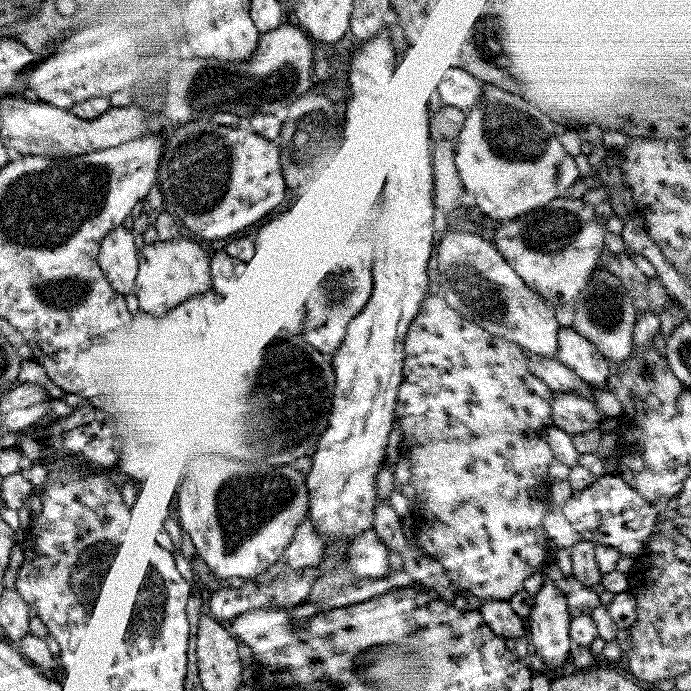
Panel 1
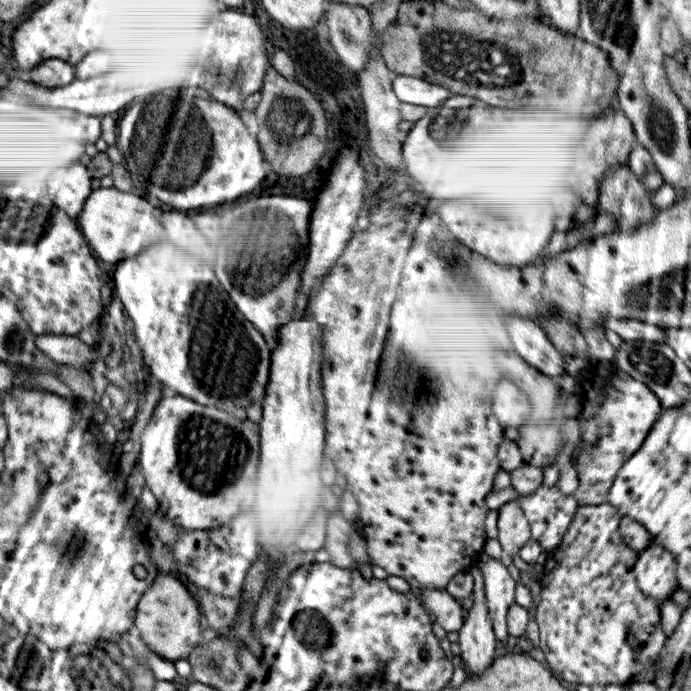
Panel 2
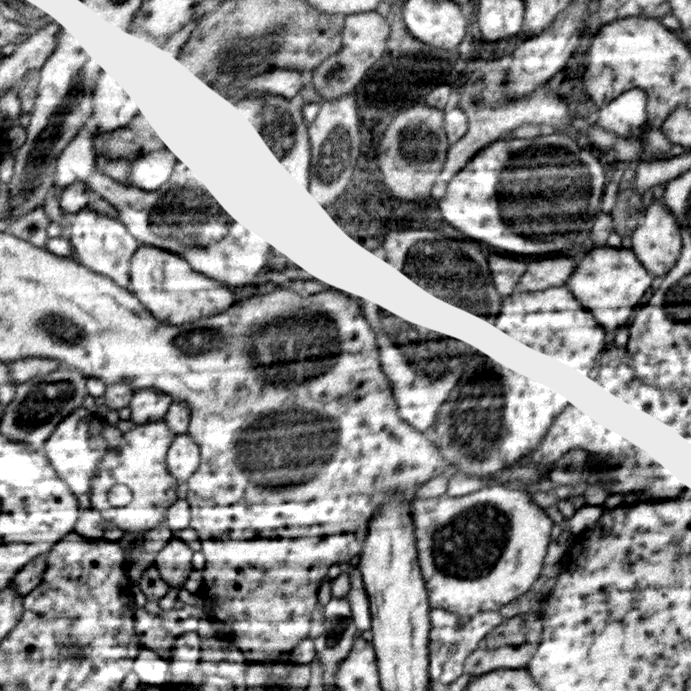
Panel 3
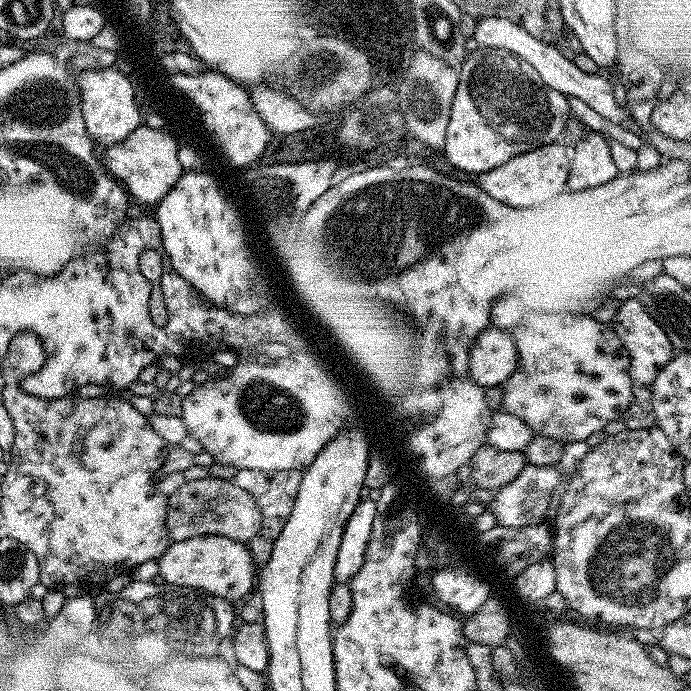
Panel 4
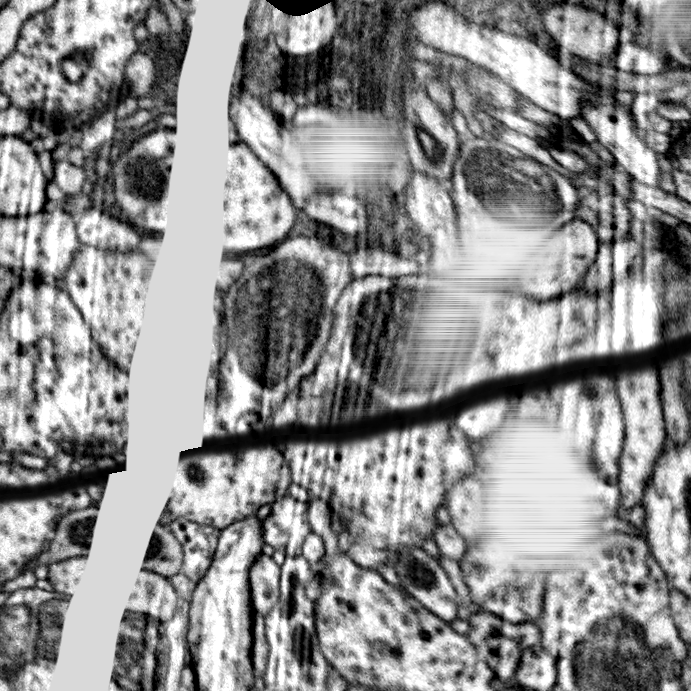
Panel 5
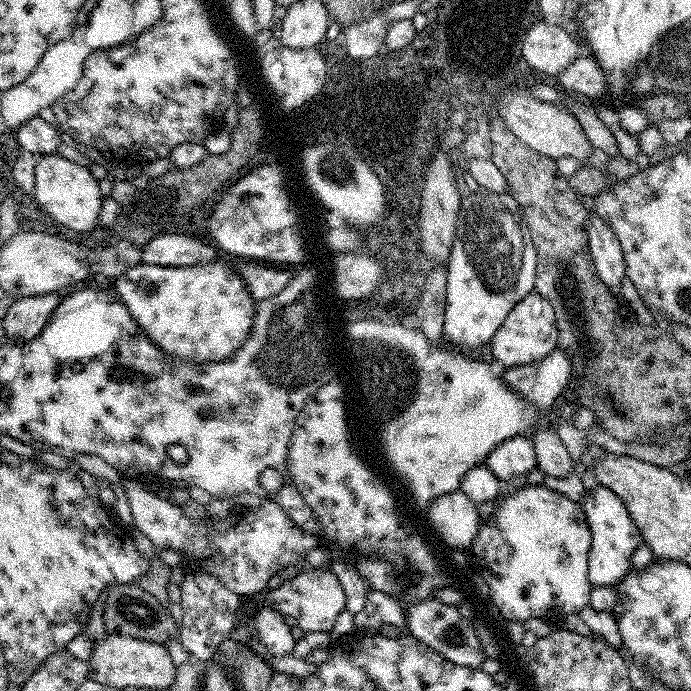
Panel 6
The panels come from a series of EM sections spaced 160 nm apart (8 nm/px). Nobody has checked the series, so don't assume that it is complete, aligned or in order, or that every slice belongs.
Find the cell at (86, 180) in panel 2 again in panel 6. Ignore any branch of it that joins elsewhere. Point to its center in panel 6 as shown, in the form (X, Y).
(67, 191)

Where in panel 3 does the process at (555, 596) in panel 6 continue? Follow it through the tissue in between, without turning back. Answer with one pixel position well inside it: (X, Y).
(139, 465)

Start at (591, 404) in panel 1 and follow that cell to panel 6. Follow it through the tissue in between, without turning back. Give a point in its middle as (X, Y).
(453, 520)

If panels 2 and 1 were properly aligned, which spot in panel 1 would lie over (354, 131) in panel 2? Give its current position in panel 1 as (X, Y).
(413, 153)

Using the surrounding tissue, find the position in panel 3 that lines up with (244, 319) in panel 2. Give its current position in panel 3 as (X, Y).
(445, 388)

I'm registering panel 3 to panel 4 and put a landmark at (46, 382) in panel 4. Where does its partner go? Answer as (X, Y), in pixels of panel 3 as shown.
(676, 501)

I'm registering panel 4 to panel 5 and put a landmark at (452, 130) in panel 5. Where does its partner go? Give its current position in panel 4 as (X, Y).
(474, 40)

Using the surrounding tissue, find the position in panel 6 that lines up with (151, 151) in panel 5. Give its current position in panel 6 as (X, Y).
(239, 185)

